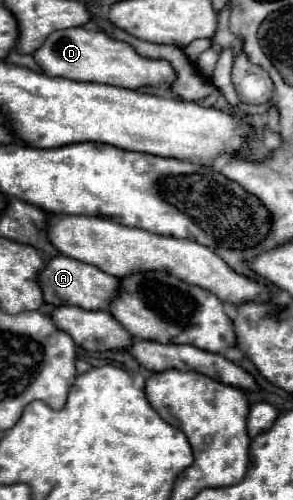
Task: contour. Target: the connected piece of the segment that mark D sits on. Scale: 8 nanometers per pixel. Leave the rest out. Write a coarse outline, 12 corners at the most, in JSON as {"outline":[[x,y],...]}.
{"outline":[[57,30],[33,56],[47,76],[137,90],[175,80],[99,30]]}

